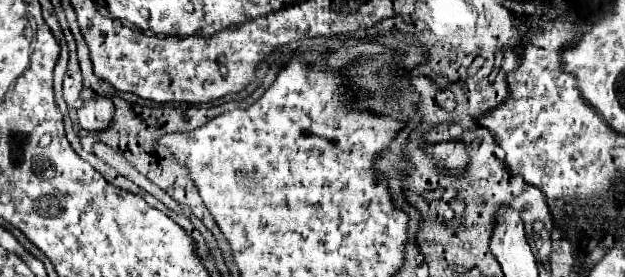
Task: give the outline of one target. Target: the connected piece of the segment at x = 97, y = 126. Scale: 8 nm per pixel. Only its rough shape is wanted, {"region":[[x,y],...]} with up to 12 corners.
{"region":[[107,97],[89,99],[77,111],[93,133],[111,125],[115,107]]}

